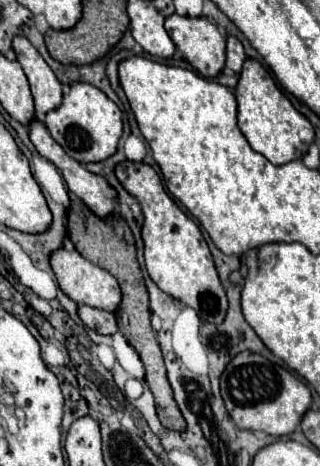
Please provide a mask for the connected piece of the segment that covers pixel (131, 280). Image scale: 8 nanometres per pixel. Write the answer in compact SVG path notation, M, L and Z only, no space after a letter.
M71 194L71 206L67 210L67 236L69 240L75 244L77 252L81 256L85 256L89 262L105 268L109 274L113 274L121 286L121 310L129 316L129 326L127 328L127 336L125 340L137 350L143 366L145 366L145 382L149 384L153 398L155 398L155 406L157 406L157 416L161 420L161 424L169 430L185 430L185 420L173 400L173 392L171 386L167 384L167 376L165 376L165 364L163 364L163 356L155 338L155 330L151 328L149 322L149 298L147 298L147 288L143 284L143 276L137 264L137 254L135 254L135 244L133 244L133 236L119 240L113 232L113 218L99 218L97 214L93 214L77 196Z

